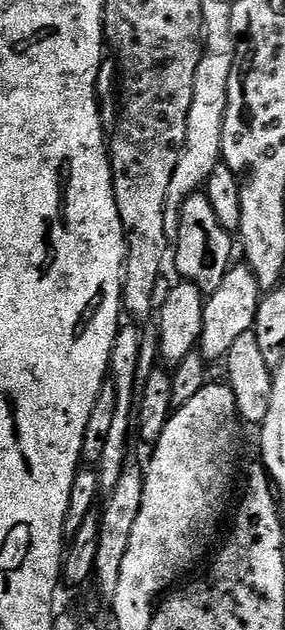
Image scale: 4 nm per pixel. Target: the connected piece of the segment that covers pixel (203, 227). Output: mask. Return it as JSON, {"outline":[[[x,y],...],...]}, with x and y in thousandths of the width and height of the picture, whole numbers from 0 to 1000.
{"outline":[[[723,305],[663,310],[628,337],[628,365],[607,379],[607,414],[614,408],[614,427],[632,433],[625,438],[688,452],[719,468],[761,462],[775,443],[789,443],[796,429],[818,419],[811,383],[814,371],[796,370],[789,360],[775,360]]]}

